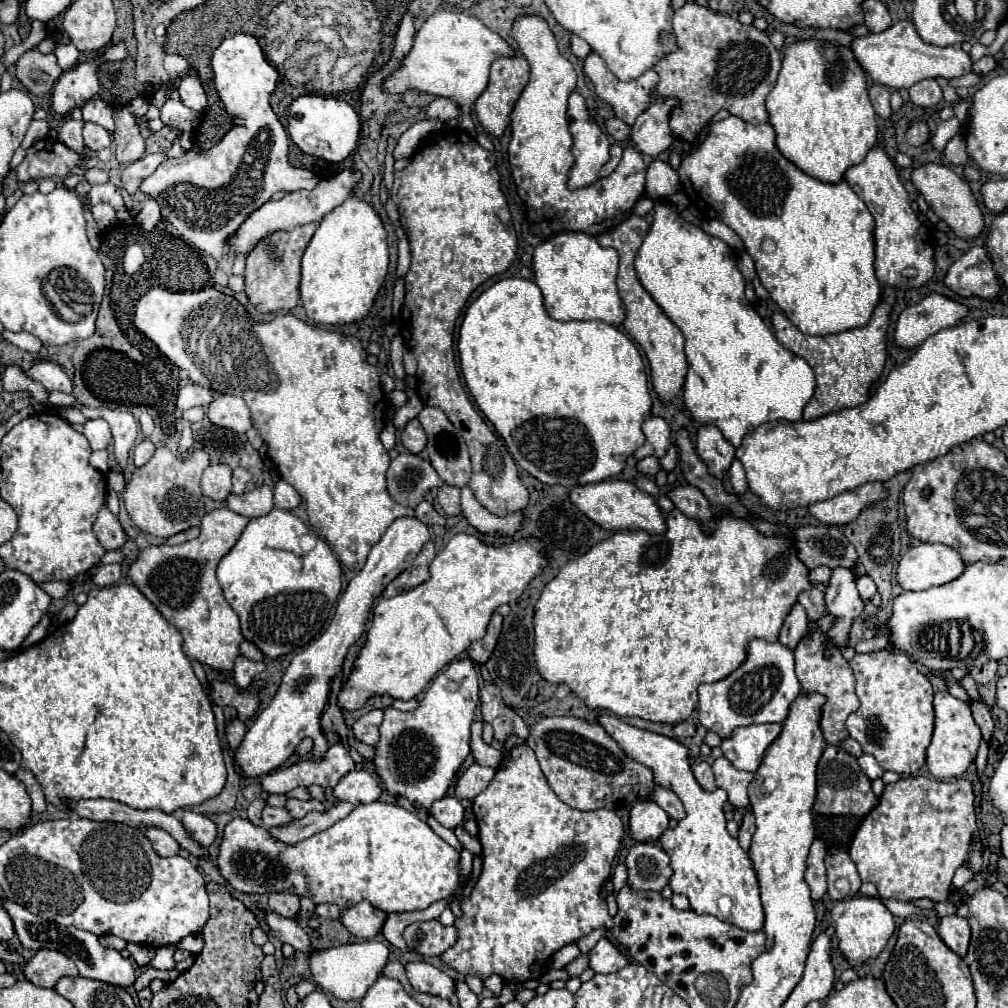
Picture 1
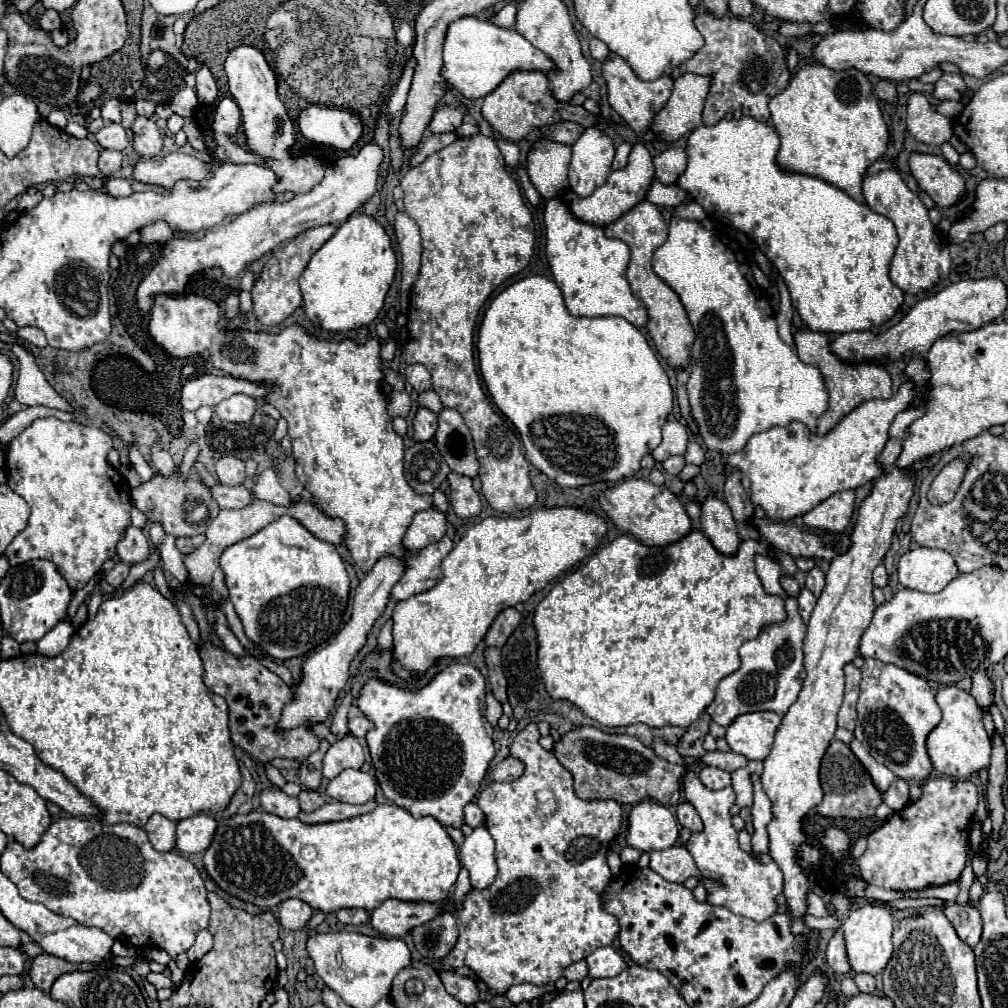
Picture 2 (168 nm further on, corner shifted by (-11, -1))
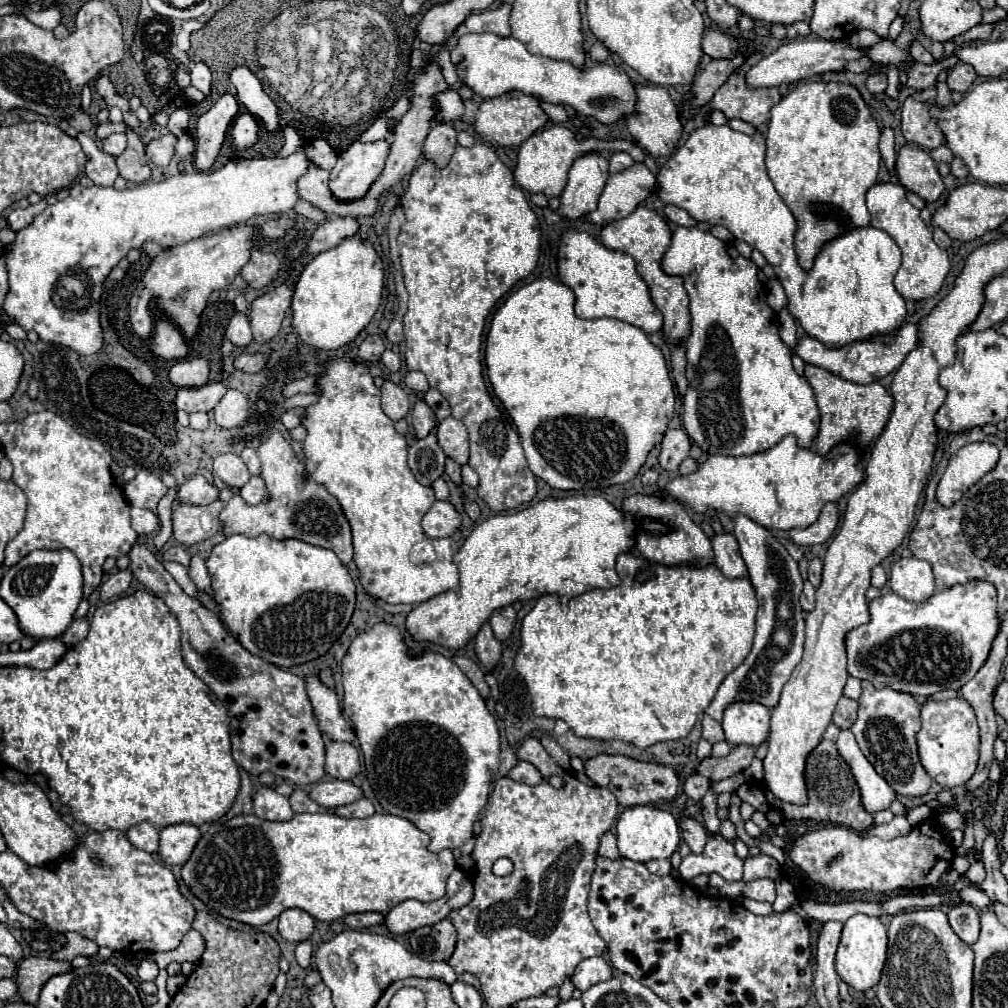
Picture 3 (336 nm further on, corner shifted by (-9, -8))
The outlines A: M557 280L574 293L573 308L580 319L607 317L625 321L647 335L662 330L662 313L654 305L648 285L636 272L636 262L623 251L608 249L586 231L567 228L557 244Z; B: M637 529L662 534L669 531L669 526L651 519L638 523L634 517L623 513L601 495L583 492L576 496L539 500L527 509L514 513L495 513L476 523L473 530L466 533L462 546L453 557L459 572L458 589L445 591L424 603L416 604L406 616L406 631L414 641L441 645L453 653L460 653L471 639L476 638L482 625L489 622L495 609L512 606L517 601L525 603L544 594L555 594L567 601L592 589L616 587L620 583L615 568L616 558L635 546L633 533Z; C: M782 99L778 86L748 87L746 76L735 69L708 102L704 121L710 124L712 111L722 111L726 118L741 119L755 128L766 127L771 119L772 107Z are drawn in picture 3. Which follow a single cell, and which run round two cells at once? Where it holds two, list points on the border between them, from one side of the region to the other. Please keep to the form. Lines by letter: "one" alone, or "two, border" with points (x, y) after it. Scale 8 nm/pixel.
A: one
B: one
C: one

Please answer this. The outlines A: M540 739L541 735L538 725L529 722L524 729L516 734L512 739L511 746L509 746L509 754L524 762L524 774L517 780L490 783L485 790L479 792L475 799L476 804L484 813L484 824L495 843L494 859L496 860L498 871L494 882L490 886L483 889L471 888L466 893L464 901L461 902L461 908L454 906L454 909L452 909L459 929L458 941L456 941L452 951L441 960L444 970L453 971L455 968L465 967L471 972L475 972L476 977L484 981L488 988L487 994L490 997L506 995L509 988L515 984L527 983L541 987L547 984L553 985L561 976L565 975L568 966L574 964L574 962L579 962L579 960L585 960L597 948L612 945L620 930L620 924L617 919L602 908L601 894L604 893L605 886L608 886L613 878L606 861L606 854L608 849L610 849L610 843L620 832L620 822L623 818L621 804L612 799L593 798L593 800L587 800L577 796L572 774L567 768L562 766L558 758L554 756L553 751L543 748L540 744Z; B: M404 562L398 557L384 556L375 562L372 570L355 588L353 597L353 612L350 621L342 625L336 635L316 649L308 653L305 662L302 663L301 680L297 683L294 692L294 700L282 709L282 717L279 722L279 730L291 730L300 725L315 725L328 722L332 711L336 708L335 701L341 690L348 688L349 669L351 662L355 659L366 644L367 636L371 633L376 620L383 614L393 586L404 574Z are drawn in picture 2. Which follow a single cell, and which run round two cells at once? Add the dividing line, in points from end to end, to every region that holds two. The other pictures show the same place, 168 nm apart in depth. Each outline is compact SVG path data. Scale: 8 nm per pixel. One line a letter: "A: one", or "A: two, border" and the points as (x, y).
A: one
B: one

